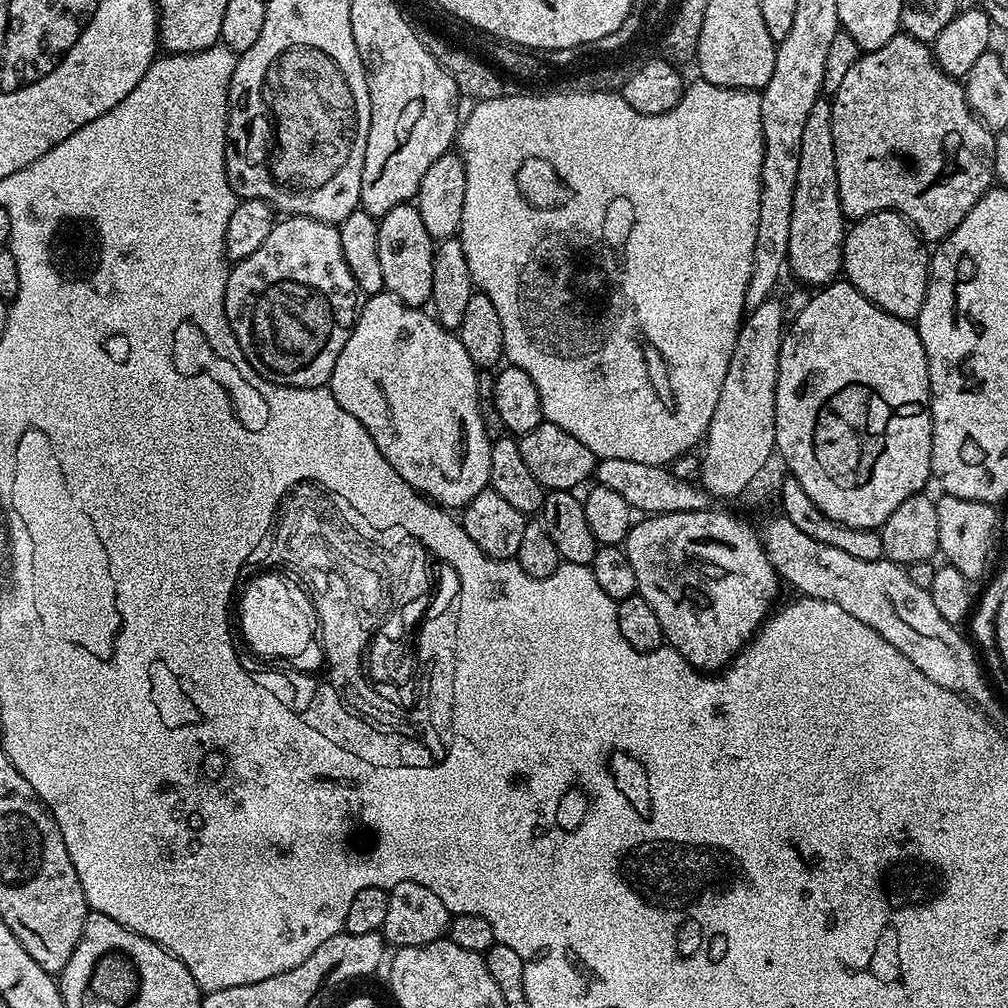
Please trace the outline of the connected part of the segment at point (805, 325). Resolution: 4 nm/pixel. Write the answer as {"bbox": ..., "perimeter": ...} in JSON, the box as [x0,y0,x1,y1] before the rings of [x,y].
{"bbox":[776,278,933,530],"perimeter":[[[837,278],[830,284],[825,284],[819,289],[817,296],[812,296],[804,304],[804,309],[796,316],[796,321],[787,325],[784,333],[784,339],[780,341],[780,357],[778,358],[778,378],[776,379],[776,452],[778,456],[784,459],[784,464],[789,468],[791,479],[798,482],[798,486],[802,486],[802,490],[806,490],[806,495],[810,497],[810,502],[814,502],[814,506],[818,506],[818,510],[822,510],[822,514],[826,514],[826,518],[830,518],[834,522],[838,522],[842,526],[850,526],[851,528],[871,528],[878,530],[886,522],[886,518],[890,518],[890,514],[894,514],[894,510],[898,510],[898,506],[902,506],[902,502],[906,502],[906,498],[923,493],[924,488],[933,479],[932,475],[932,395],[930,394],[930,374],[928,373],[928,363],[926,362],[926,350],[922,346],[922,338],[918,338],[918,330],[915,323],[899,320],[894,314],[886,314],[886,310],[882,310],[878,306],[874,306],[874,302],[870,302],[870,298],[866,298],[862,294],[858,294],[858,290],[854,285],[848,283],[847,279]]]}

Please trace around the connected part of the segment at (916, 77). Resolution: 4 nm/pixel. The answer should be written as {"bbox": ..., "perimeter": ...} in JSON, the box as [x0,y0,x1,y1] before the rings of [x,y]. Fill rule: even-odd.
{"bbox":[831,34,996,242],"perimeter":[[[897,34],[873,52],[865,52],[860,55],[850,66],[846,78],[842,78],[842,86],[831,97],[832,102],[832,133],[834,134],[834,162],[838,170],[838,198],[840,208],[849,221],[855,222],[863,216],[869,216],[875,212],[898,212],[920,234],[925,242],[939,242],[947,238],[970,214],[972,207],[978,203],[989,188],[993,187],[996,180],[995,174],[995,142],[996,136],[993,129],[987,128],[983,120],[973,112],[968,105],[968,99],[964,93],[963,83],[957,77],[946,74],[936,65],[936,57],[932,55],[932,49],[923,40],[915,40],[907,34]]]}

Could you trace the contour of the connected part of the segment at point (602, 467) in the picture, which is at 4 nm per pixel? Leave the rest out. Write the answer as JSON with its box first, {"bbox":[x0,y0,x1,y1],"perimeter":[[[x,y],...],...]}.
{"bbox":[594,456,710,514],"perimeter":[[[605,456],[597,463],[594,473],[596,484],[614,490],[633,510],[640,514],[666,512],[693,512],[709,507],[710,497],[705,488],[690,480],[675,477],[671,467],[646,462],[630,462],[628,456]]]}

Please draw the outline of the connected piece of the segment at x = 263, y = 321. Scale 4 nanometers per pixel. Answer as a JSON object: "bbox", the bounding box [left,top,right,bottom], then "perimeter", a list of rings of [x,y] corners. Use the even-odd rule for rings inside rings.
{"bbox":[224,216,362,388],"perimeter":[[[305,216],[277,219],[273,223],[270,234],[266,234],[266,242],[262,242],[262,246],[258,246],[258,250],[254,250],[250,258],[242,258],[231,265],[224,295],[226,318],[230,322],[230,330],[234,338],[238,338],[238,346],[242,346],[242,354],[246,362],[250,362],[250,366],[254,366],[254,370],[262,378],[291,388],[322,388],[331,381],[334,362],[338,362],[338,354],[342,354],[342,346],[346,346],[346,338],[350,338],[352,327],[356,325],[361,303],[362,293],[358,282],[354,282],[354,274],[350,274],[350,266],[346,266],[346,258],[342,258],[342,238],[339,227]]]}

